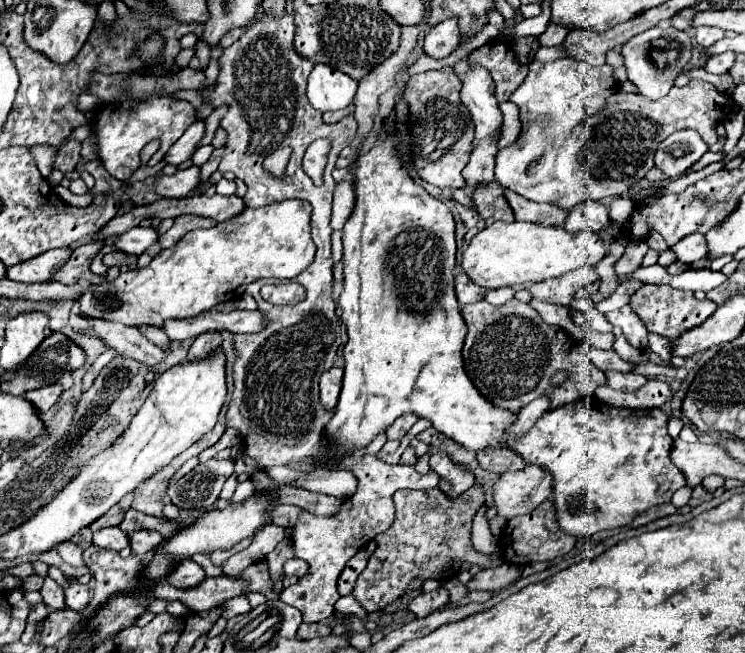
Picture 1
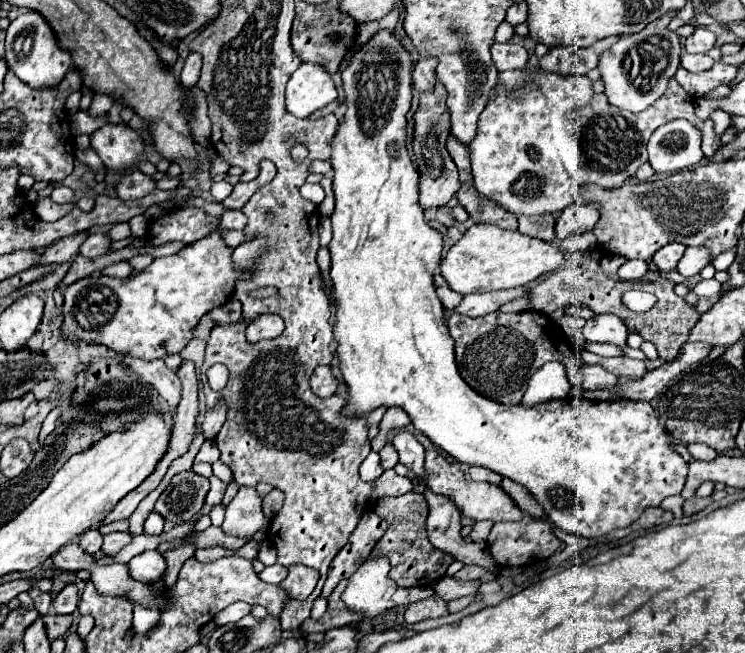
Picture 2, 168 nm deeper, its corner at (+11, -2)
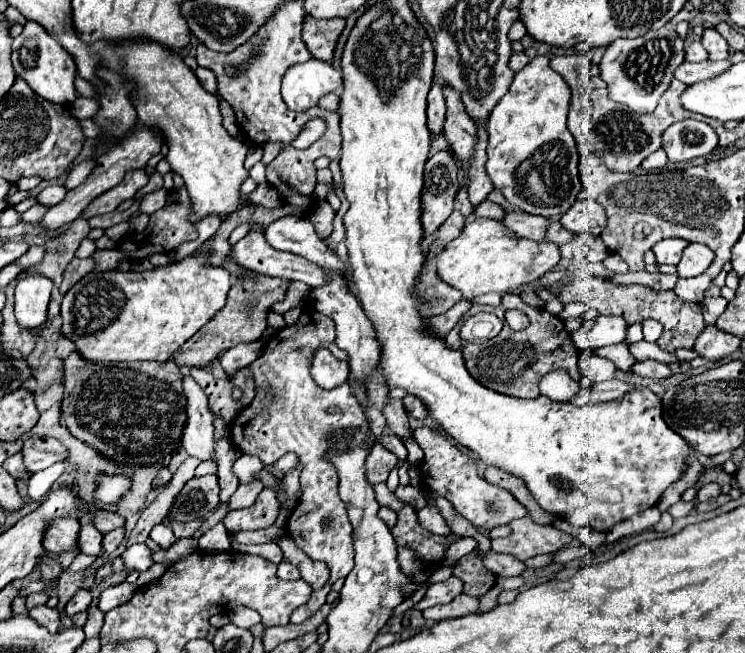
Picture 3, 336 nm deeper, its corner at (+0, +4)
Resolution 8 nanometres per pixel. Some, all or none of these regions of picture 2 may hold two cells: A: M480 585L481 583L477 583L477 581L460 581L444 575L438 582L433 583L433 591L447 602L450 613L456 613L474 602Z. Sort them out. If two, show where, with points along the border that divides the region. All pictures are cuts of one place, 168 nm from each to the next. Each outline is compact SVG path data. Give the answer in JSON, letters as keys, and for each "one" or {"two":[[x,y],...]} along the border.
{"A":{"two":[[474,595],[472,593],[463,595],[450,599],[447,602]]}}

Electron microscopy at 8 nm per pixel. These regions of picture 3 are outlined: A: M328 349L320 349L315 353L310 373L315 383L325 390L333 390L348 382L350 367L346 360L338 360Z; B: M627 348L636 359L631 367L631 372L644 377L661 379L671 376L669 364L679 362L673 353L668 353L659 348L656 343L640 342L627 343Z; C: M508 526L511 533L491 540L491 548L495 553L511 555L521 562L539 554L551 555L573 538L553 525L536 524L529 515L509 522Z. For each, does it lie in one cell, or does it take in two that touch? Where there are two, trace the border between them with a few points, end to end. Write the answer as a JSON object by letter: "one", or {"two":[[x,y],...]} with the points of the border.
{"A":"one","B":{"two":[[636,361],[648,358],[660,360],[668,365]]},"C":"one"}

